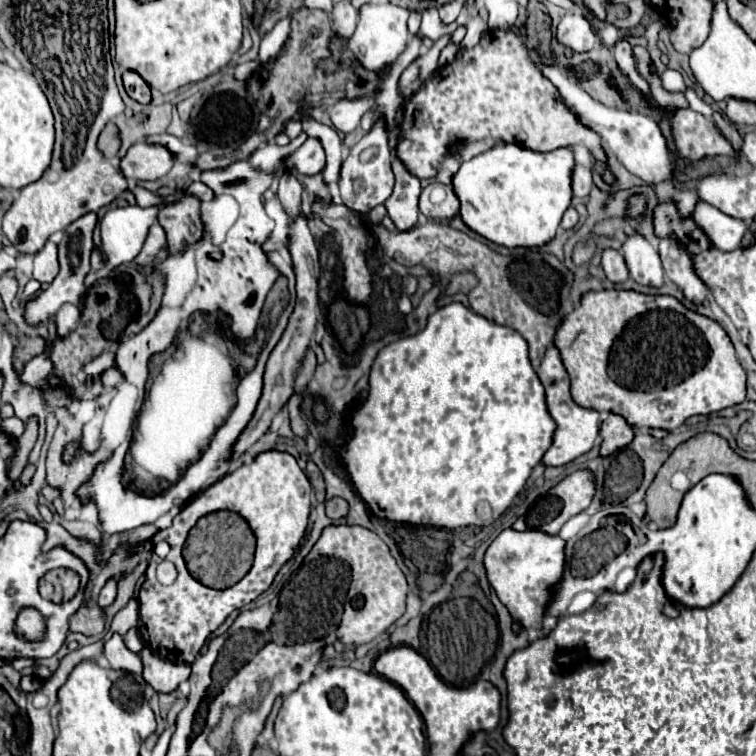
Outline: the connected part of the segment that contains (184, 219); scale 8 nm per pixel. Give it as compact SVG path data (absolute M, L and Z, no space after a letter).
M185 192L177 202L165 204L159 210L159 224L167 234L167 252L183 252L185 246L195 244L203 234L201 200Z

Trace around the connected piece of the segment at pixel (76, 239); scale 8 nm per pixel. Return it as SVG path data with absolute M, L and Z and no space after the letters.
M85 214L81 218L77 218L73 224L69 224L65 228L63 240L59 244L59 264L61 270L55 276L55 280L45 288L45 292L37 294L35 298L27 300L25 304L25 322L31 326L39 326L39 324L49 324L53 322L51 316L55 316L55 312L65 304L65 302L73 302L75 306L81 304L83 296L85 296L85 276L89 274L89 256L93 250L93 240L91 234L95 230L97 224L97 214Z

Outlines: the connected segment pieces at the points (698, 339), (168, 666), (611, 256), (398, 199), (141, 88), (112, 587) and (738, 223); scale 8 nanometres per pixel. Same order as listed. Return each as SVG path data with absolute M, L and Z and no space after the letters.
M601 290L601 292L587 292L581 300L581 306L577 310L573 310L571 314L565 316L563 324L559 326L557 334L555 334L555 346L561 352L563 364L569 372L571 378L571 396L573 400L583 406L583 408L593 408L593 410L607 410L607 412L615 412L621 414L631 426L647 426L647 428L663 428L663 430L675 430L679 428L689 416L693 414L711 414L717 410L723 410L727 406L735 406L739 402L745 400L745 372L737 362L735 356L735 348L729 340L729 336L723 334L723 328L707 318L701 316L689 308L685 308L677 298L673 296L651 296L651 294L641 294L635 290Z
M151 648L141 650L143 658L143 678L149 686L153 686L157 692L173 692L179 682L187 680L191 674L189 664L177 664L171 660L163 660Z
M605 248L601 256L601 266L611 282L625 282L629 278L627 264L623 260L623 254L613 248Z
M393 156L393 174L395 174L395 190L385 202L387 214L393 220L393 224L403 230L403 228L413 228L419 218L419 194L421 194L421 184L419 178L411 176L399 158Z
M125 72L123 74L123 86L127 90L127 94L139 102L139 104L149 104L151 102L151 90L147 88L147 84L143 82L143 78L137 72Z
M109 578L107 584L101 588L101 594L99 594L99 606L101 608L107 608L109 604L113 604L117 596L117 580L115 578Z
M703 200L695 204L693 220L709 236L709 240L723 250L735 250L741 244L741 238L749 226L747 220L731 218Z

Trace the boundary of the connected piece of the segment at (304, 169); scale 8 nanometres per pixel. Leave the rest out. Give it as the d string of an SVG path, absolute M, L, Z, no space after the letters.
M307 138L303 146L285 160L285 166L287 164L295 168L295 174L317 174L317 170L325 168L325 152L321 142L317 138Z

